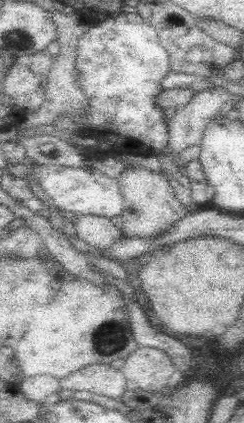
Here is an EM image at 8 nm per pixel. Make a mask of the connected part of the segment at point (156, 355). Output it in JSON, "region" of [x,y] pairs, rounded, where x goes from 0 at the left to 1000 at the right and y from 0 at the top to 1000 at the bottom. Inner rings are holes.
{"region":[[[570,820],[533,837],[496,868],[520,908],[586,929],[652,929],[721,896],[721,865],[705,846],[660,825]]]}

